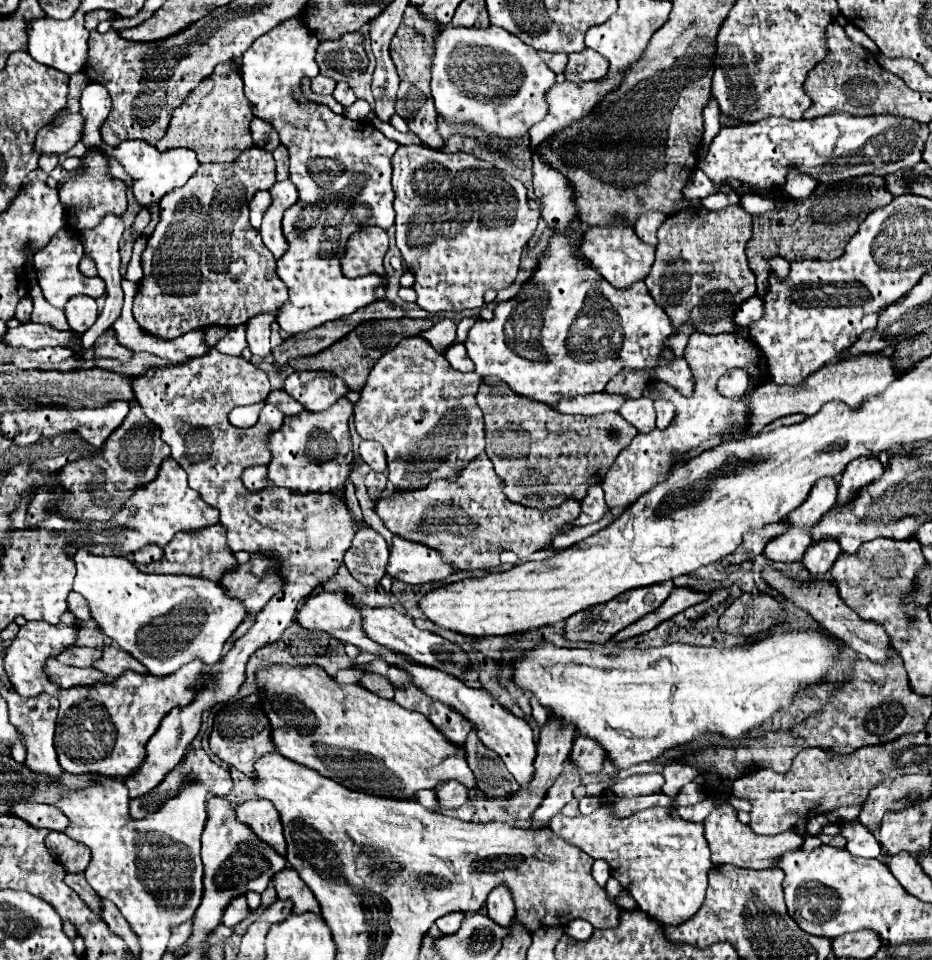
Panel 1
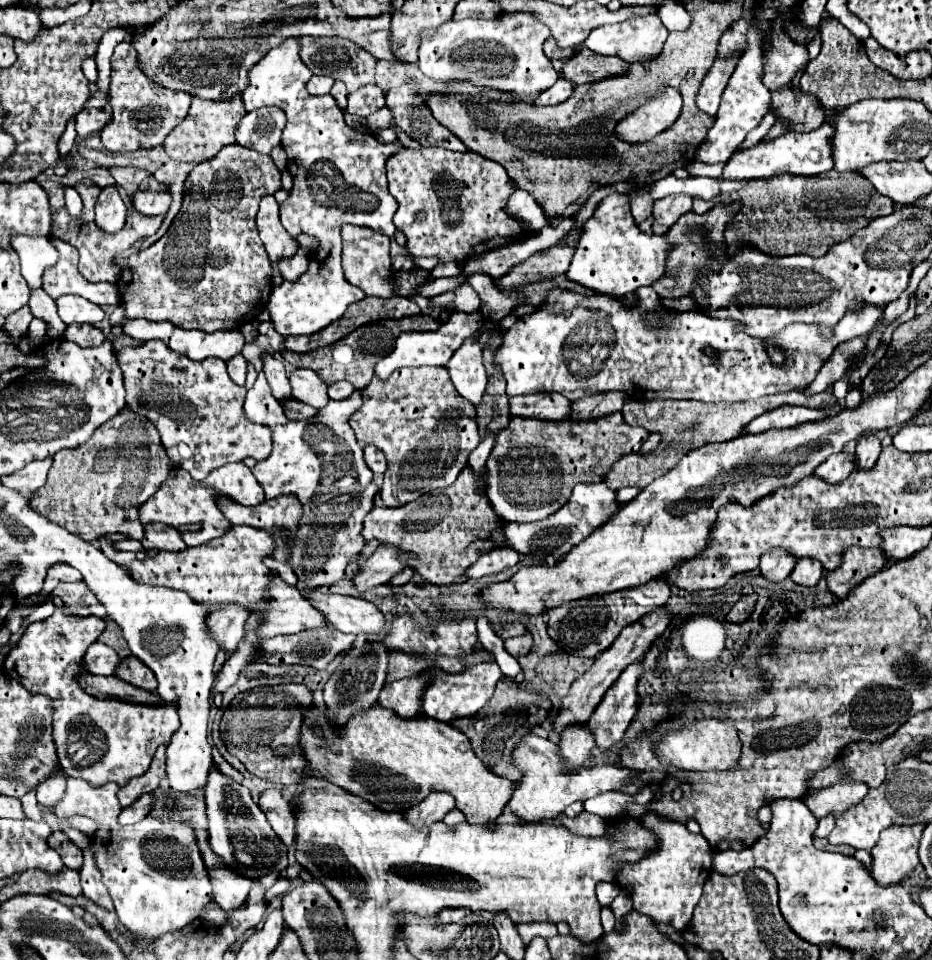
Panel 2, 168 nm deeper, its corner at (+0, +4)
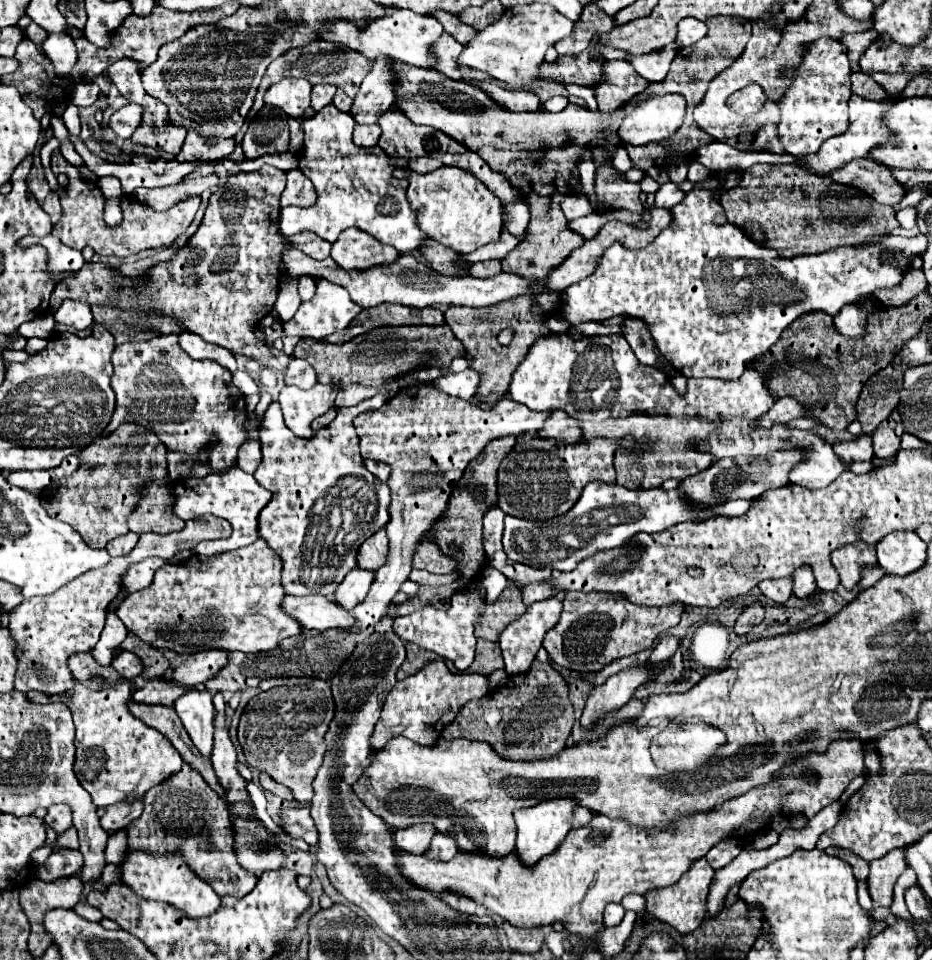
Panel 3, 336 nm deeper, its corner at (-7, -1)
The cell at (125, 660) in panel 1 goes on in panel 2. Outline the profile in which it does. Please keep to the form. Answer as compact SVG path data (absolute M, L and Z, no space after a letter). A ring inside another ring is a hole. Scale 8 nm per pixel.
M136 656L122 658L120 666L116 666L116 676L142 690L150 690L150 692L154 692L158 686L152 670L148 670L148 666L144 666Z

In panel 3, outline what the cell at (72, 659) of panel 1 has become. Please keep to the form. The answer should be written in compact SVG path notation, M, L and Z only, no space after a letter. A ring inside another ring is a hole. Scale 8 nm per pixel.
M123 651L123 653L119 653L113 659L113 669L119 675L123 675L125 679L133 679L133 677L137 677L137 675L143 673L143 663L141 663L141 659L135 653Z

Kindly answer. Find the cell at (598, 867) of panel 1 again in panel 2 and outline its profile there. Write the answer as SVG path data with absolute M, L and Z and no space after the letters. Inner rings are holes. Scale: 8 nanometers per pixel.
M598 882L598 886L596 886L596 896L602 906L612 904L612 900L618 894L620 894L620 886L616 886L616 882Z

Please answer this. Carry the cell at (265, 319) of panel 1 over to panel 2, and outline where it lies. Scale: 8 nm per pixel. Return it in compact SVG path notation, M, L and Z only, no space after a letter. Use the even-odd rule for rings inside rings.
M262 352L260 354L262 358L262 364L264 364L264 374L266 374L266 380L272 388L272 394L276 400L286 400L286 398L292 398L292 392L290 392L290 382L288 382L288 376L286 376L286 370L284 370L284 364L280 360L276 360L272 354L268 352Z

